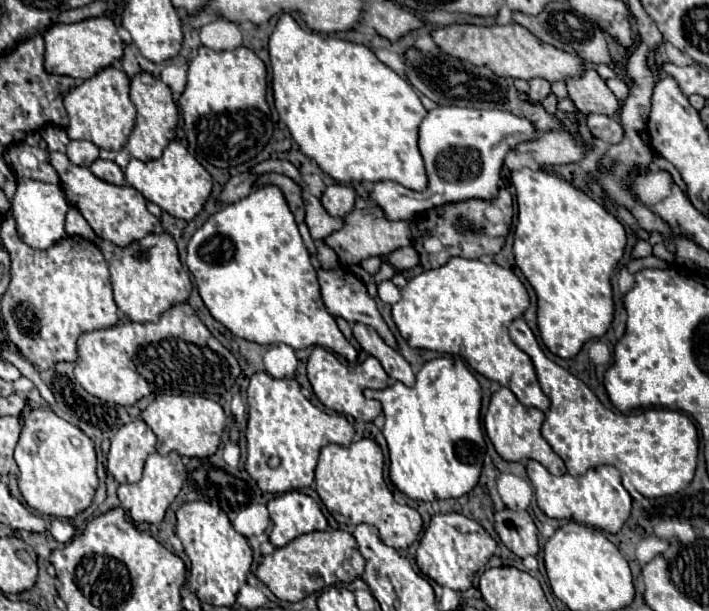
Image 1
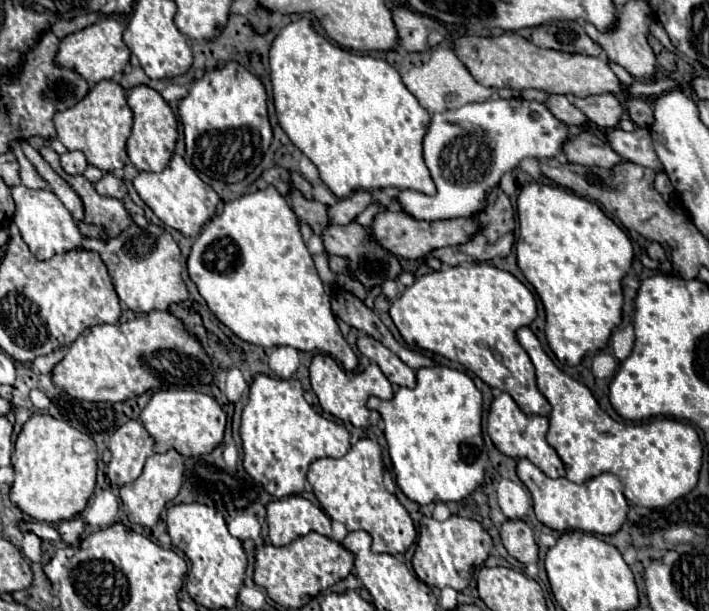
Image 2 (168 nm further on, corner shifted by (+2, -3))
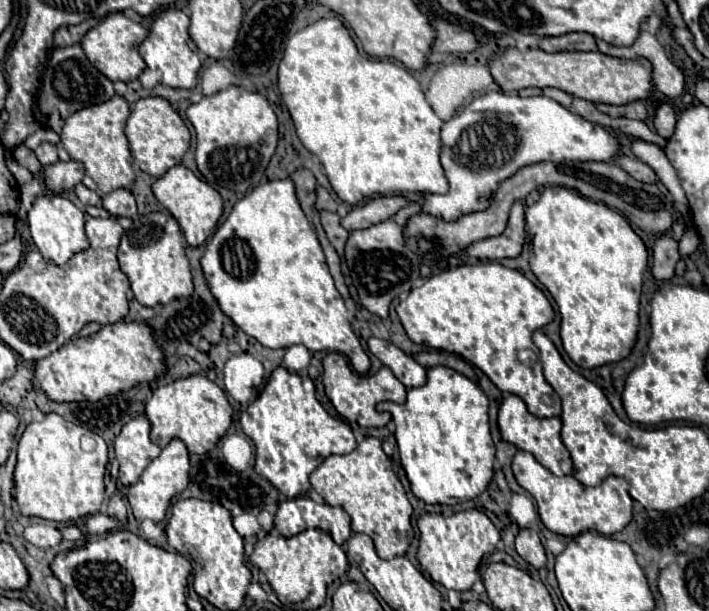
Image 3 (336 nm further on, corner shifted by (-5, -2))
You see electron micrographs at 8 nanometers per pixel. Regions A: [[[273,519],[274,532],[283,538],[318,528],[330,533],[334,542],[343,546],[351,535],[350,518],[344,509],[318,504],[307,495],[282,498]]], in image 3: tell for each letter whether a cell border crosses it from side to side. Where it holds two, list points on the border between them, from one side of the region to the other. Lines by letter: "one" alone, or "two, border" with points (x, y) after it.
A: one

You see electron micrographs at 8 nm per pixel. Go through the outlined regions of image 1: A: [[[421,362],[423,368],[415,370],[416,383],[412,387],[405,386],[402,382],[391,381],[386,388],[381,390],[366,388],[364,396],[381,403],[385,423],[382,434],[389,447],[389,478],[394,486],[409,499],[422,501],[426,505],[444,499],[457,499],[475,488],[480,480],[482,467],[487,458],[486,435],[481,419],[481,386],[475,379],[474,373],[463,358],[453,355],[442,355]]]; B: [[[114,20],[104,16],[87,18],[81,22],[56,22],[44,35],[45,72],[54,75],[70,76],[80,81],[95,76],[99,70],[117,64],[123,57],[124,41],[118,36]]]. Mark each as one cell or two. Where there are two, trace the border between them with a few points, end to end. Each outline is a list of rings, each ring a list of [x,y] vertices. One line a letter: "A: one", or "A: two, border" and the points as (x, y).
A: one
B: one

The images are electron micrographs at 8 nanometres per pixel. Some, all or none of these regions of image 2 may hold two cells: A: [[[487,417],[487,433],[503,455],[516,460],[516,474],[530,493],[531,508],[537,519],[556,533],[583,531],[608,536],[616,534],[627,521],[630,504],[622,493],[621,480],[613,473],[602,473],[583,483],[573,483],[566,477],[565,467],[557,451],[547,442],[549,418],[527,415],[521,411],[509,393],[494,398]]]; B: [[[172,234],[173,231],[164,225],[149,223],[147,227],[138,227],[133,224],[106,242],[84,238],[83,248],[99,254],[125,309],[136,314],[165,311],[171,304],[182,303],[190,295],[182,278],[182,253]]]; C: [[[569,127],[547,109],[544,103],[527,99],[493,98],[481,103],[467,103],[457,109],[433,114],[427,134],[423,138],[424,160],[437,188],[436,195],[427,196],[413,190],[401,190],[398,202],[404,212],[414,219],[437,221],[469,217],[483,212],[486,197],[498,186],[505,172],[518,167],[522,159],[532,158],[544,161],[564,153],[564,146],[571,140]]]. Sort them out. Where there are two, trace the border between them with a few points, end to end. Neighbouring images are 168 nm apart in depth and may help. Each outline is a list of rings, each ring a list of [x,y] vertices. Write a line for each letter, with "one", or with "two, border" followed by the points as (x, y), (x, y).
A: two, border (515, 459), (517, 457), (528, 458), (553, 478), (565, 476)
B: one
C: one

